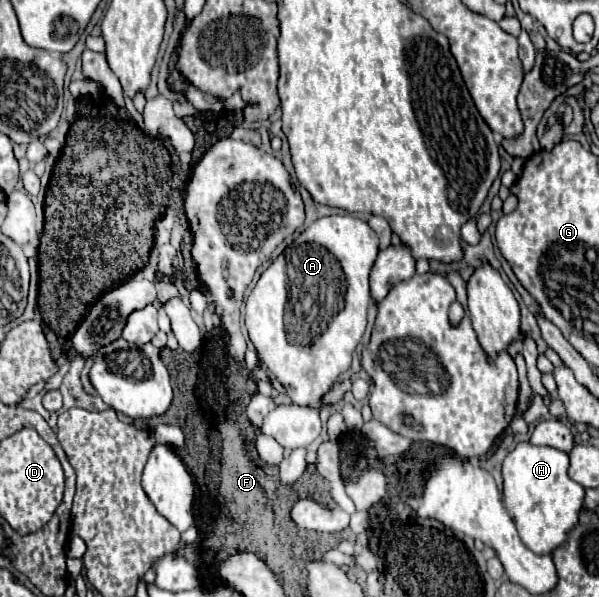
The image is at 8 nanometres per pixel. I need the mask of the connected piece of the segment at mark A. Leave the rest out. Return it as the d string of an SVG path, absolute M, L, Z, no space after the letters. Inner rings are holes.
M350 214L318 218L272 262L250 292L246 300L246 328L250 340L260 354L260 362L284 386L292 402L314 406L320 394L326 394L336 378L350 368L352 354L366 328L366 312L370 306L368 276L376 256L378 236L364 220L352 218Z

